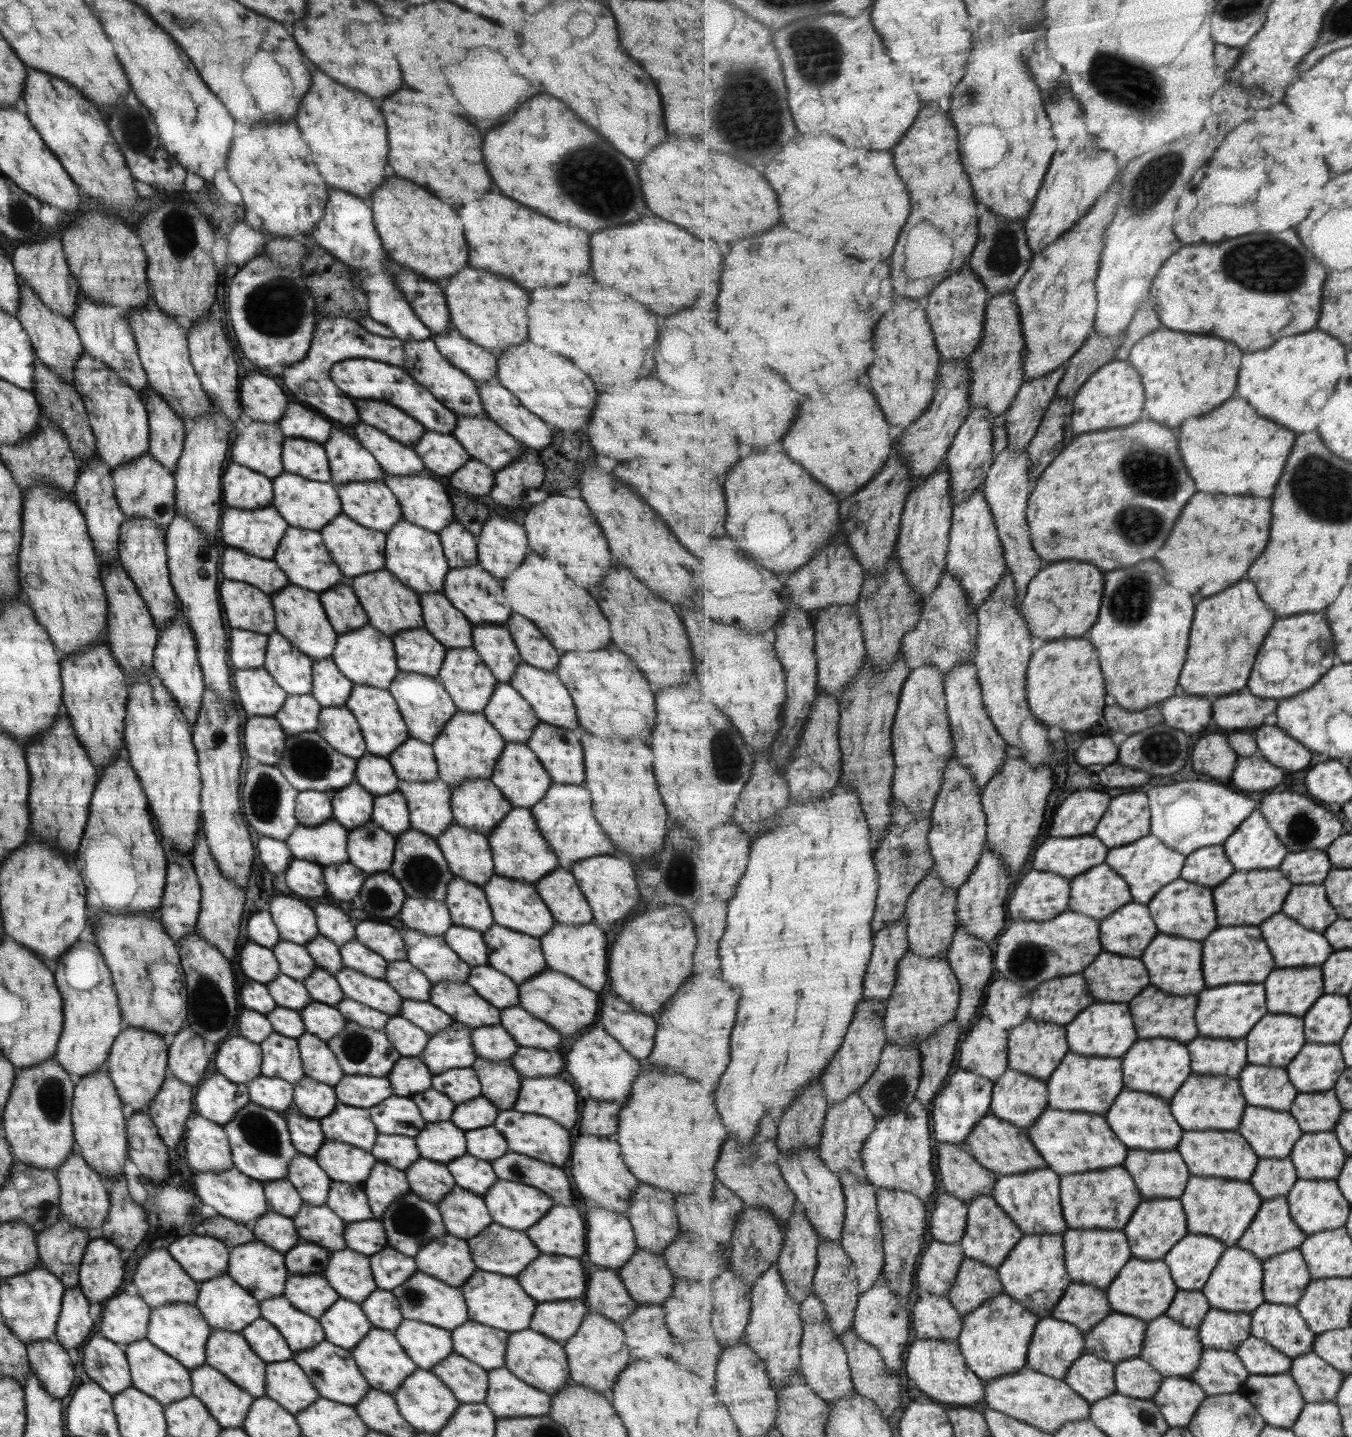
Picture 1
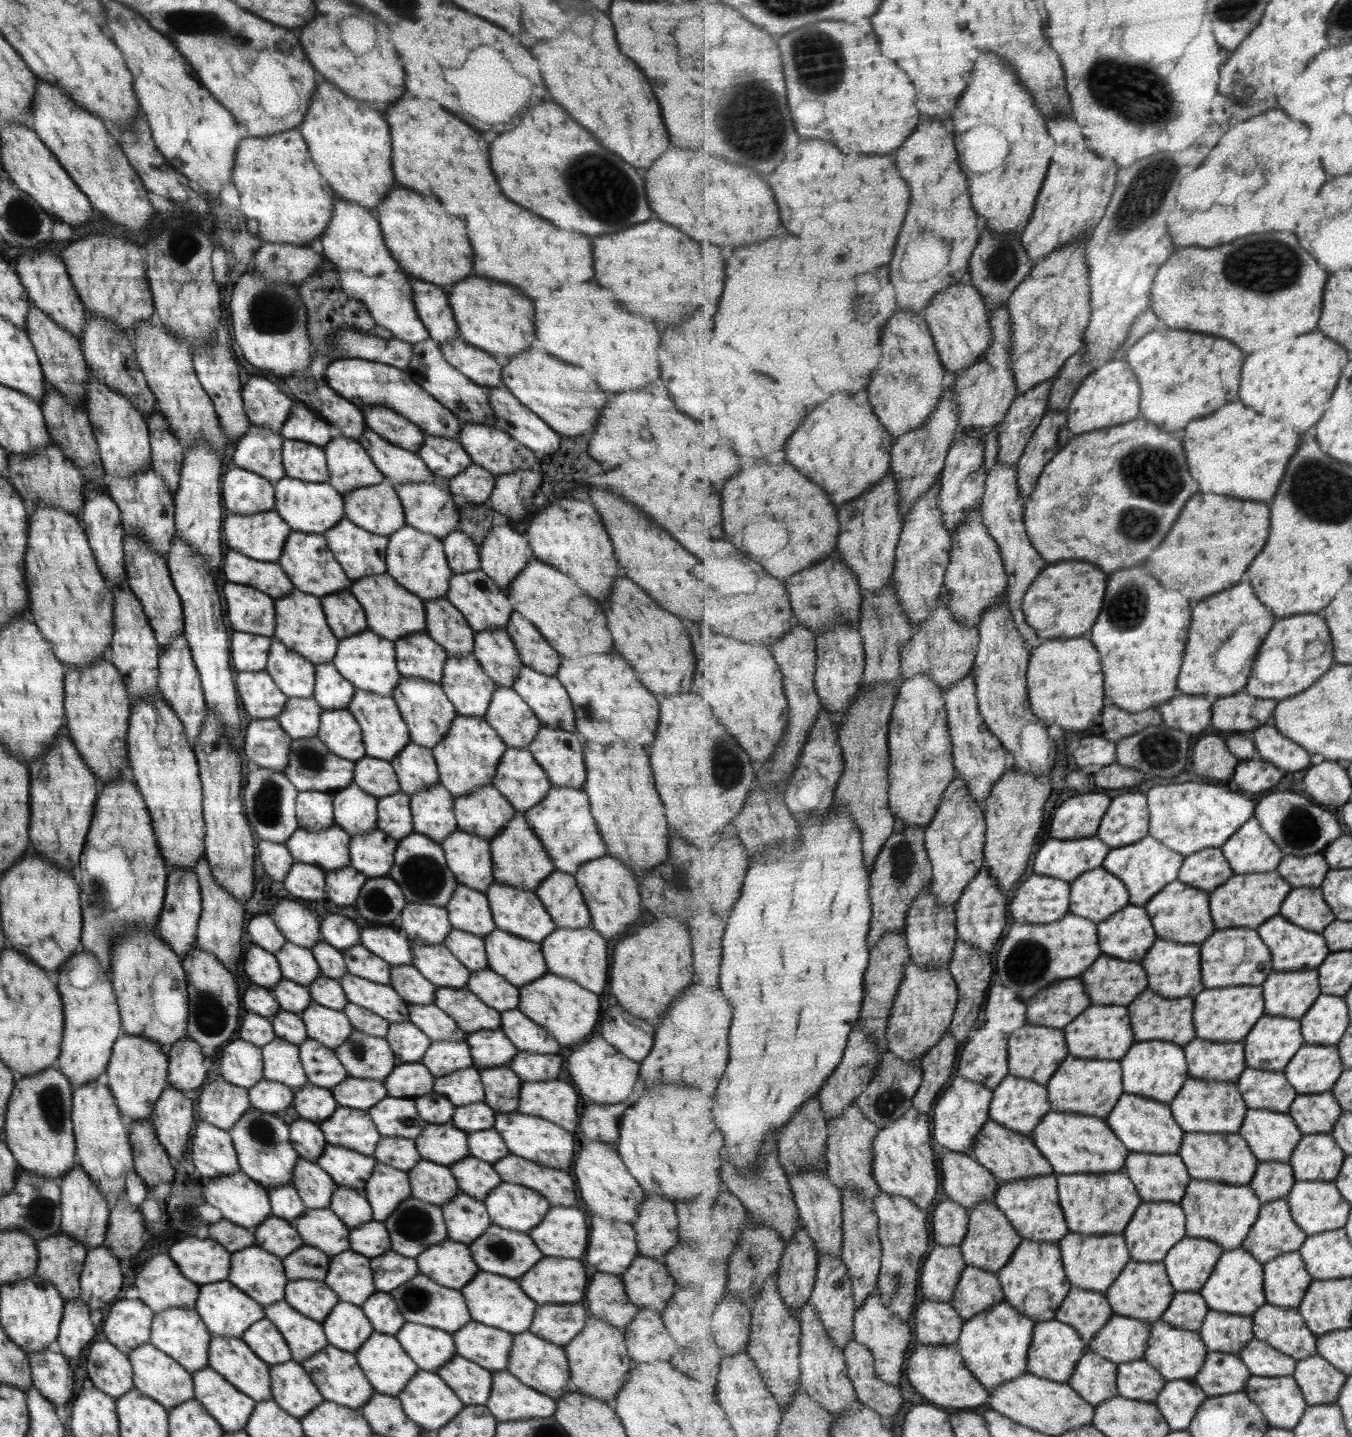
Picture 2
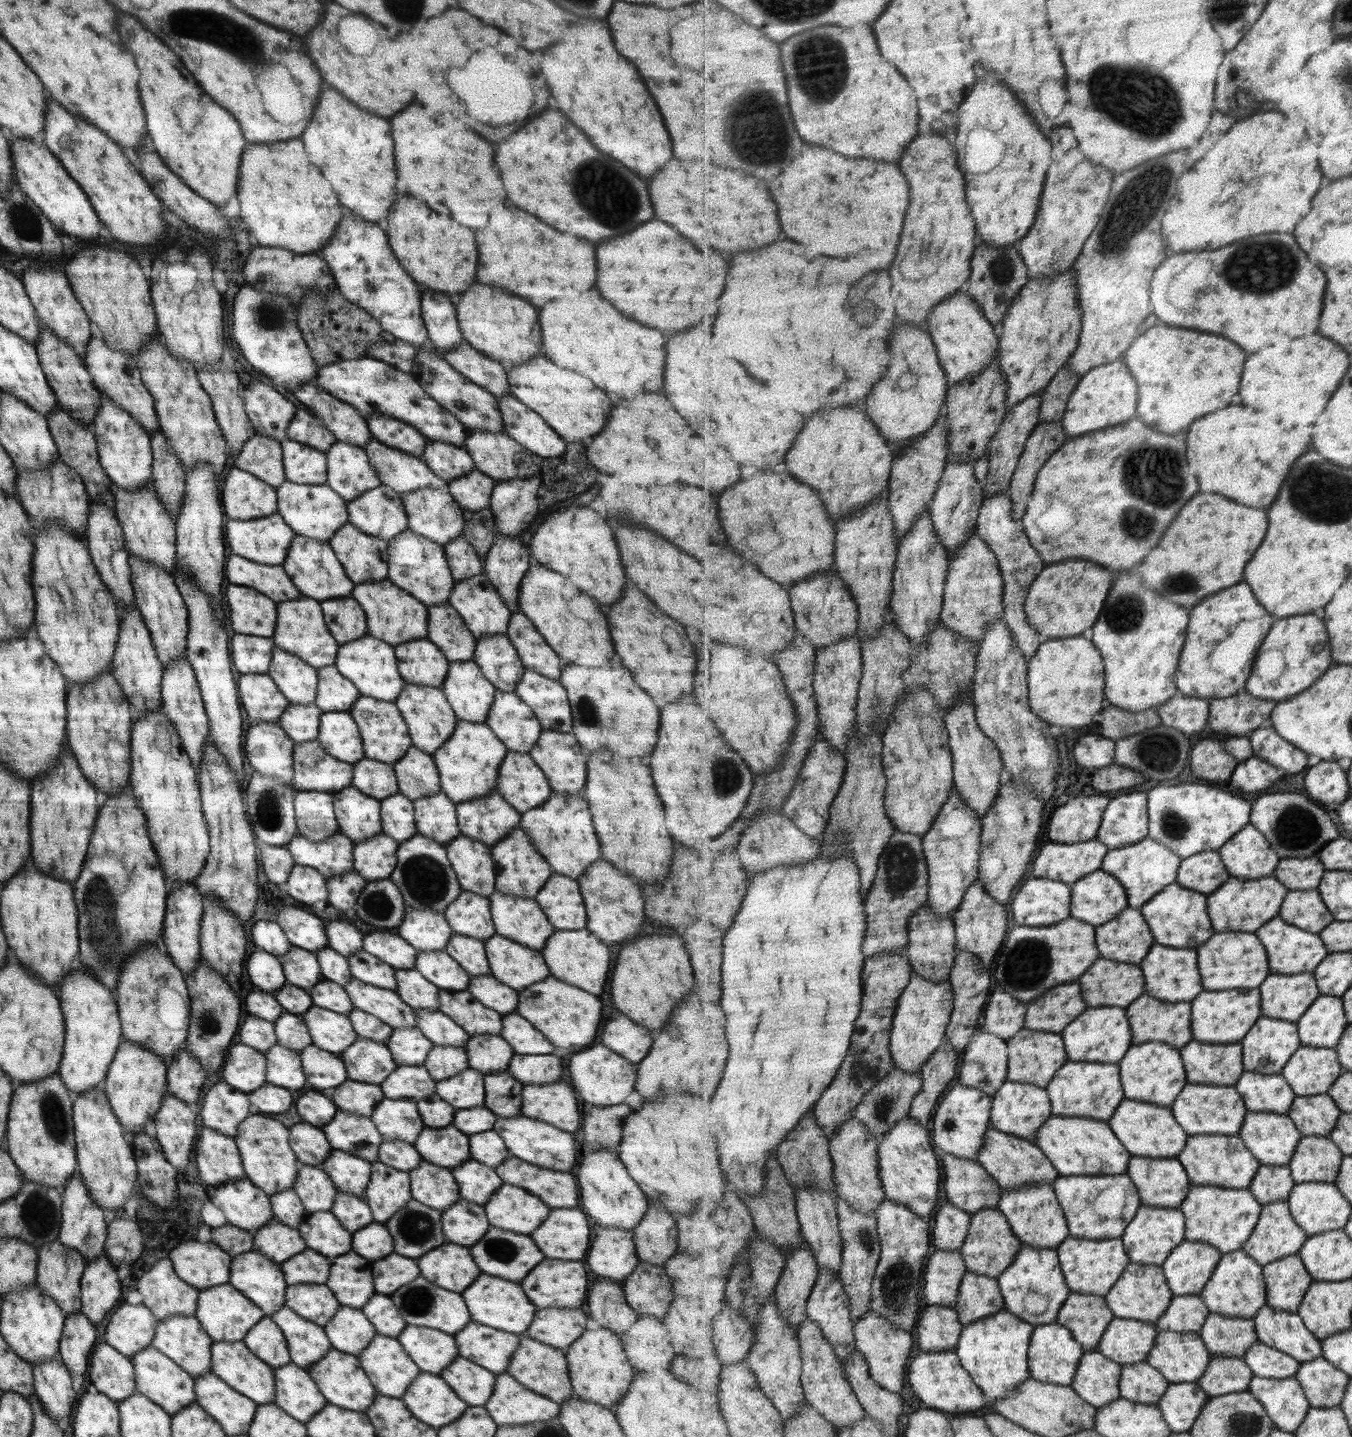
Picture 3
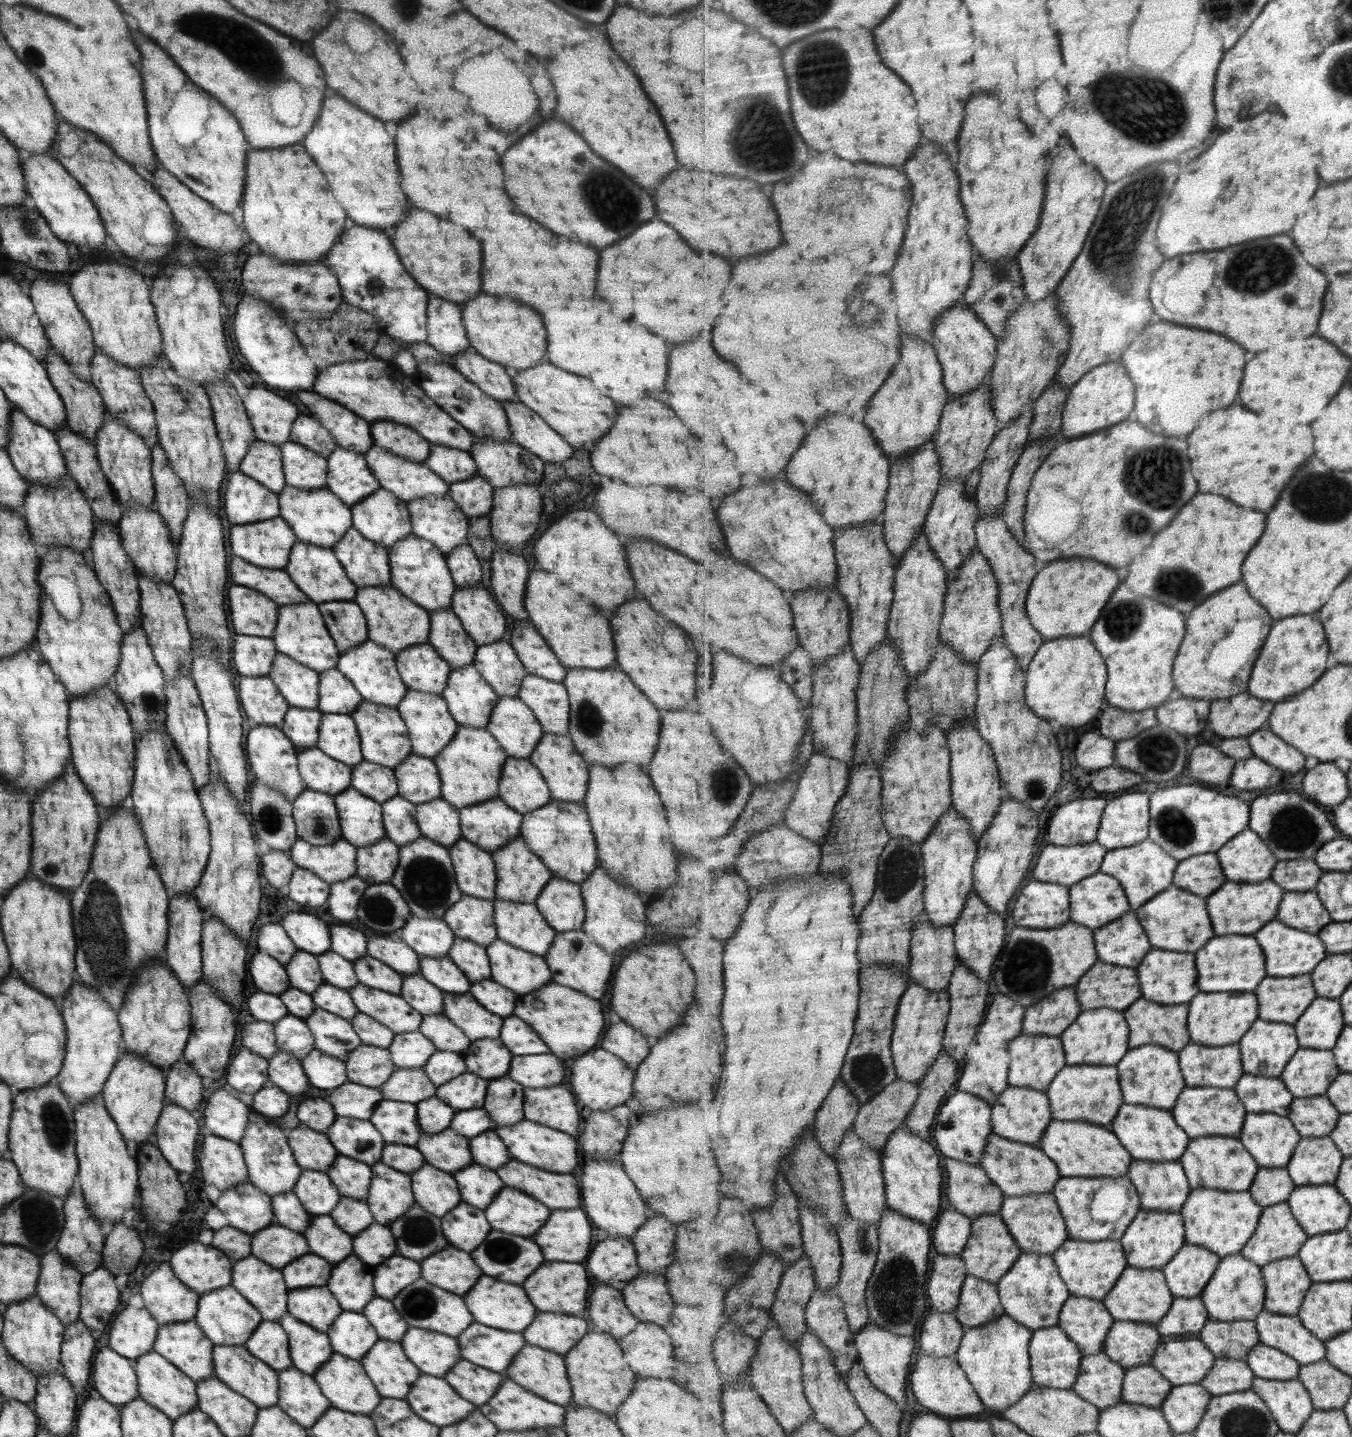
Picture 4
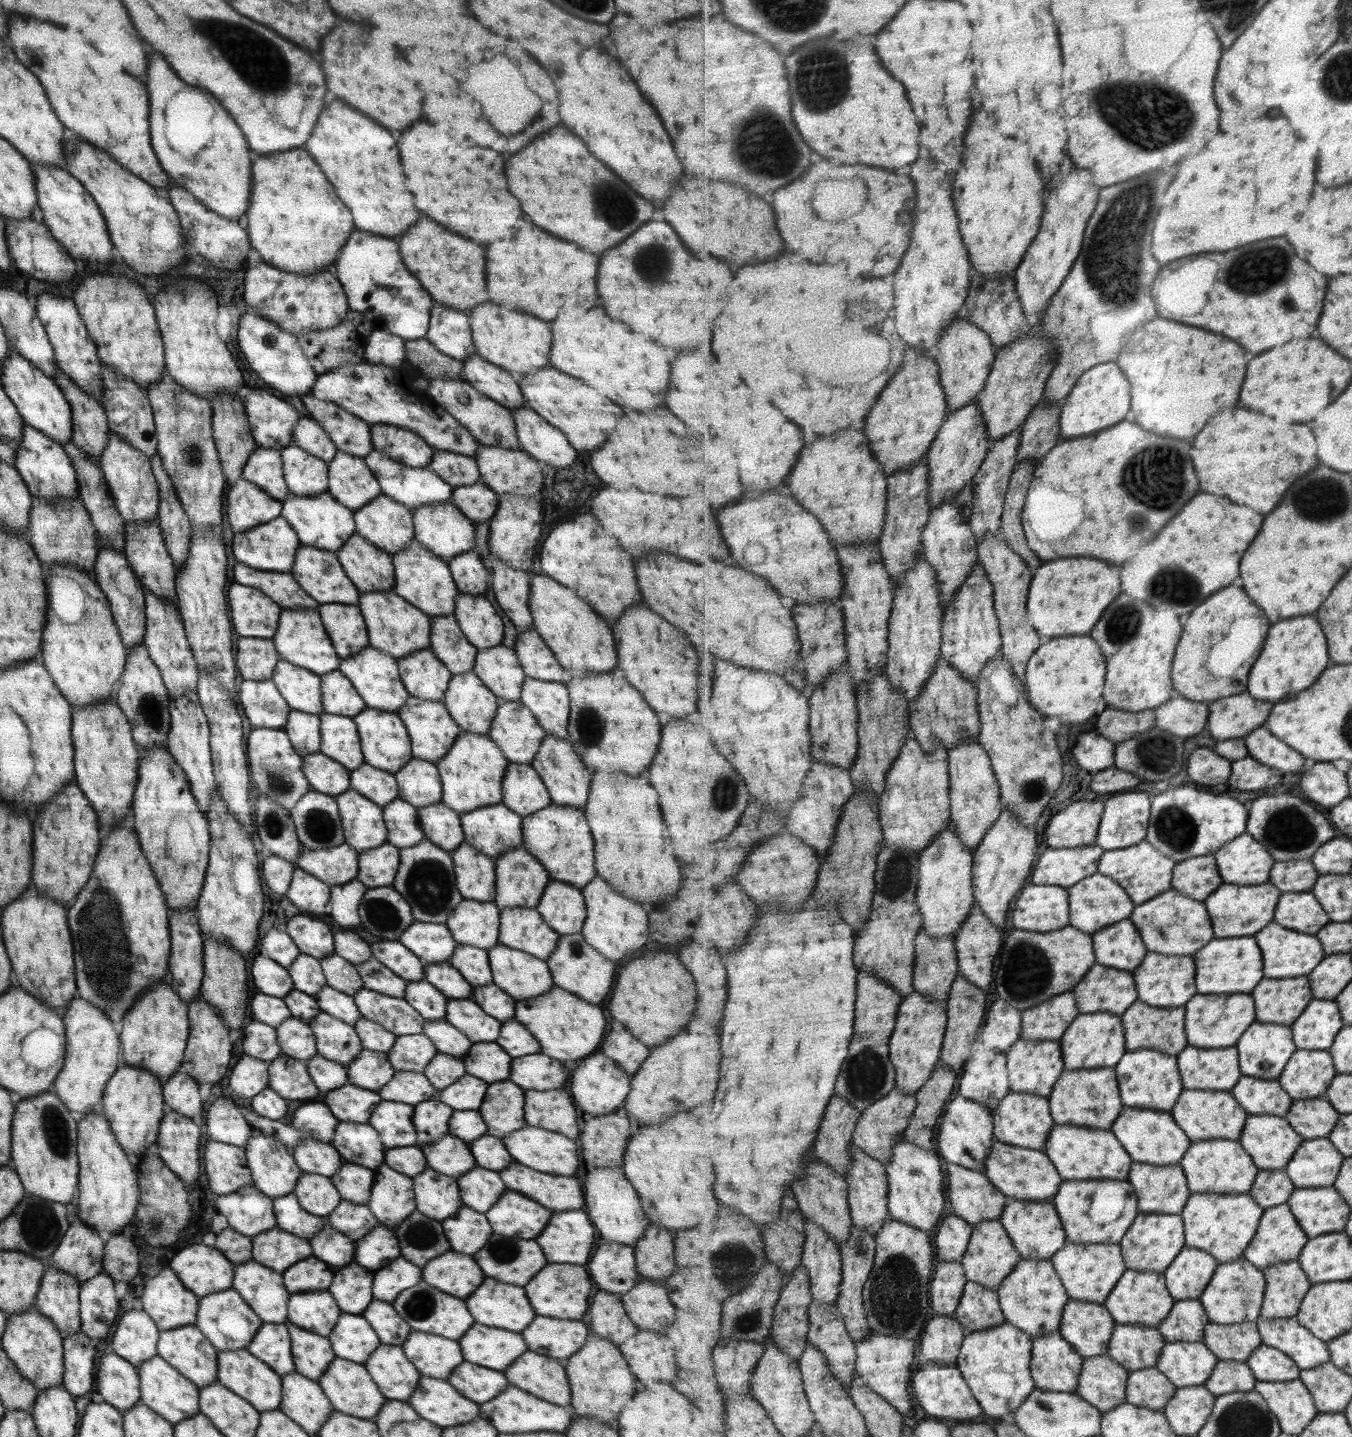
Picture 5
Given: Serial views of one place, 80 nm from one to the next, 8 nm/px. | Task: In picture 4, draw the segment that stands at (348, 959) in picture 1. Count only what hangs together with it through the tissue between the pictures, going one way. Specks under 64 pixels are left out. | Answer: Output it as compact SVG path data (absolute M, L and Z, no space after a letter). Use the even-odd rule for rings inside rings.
M368 955L350 962L356 981L367 988L375 988L393 995L400 994L402 980L391 968L380 960L375 960Z

